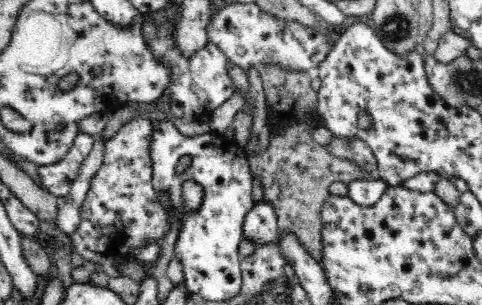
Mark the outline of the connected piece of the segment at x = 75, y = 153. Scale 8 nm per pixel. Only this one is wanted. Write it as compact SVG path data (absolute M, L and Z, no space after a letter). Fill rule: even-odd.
M80 131L68 153L58 163L38 167L40 187L57 198L69 195L72 181L93 145L93 136Z

